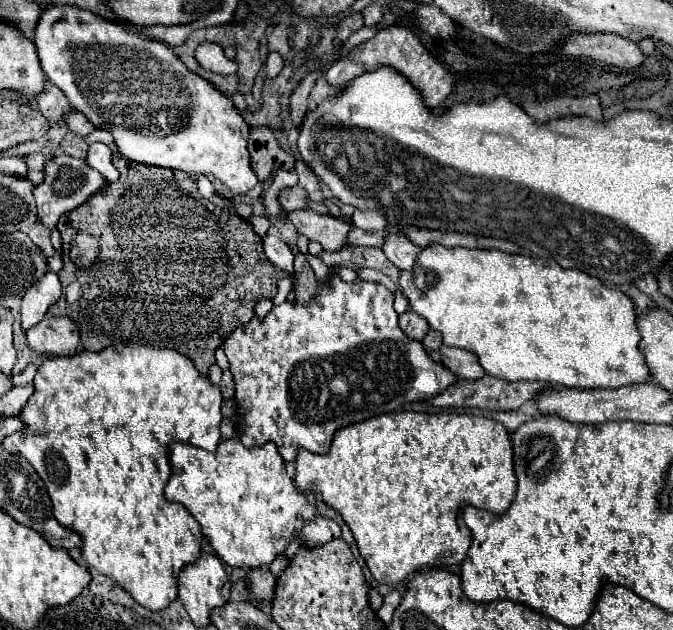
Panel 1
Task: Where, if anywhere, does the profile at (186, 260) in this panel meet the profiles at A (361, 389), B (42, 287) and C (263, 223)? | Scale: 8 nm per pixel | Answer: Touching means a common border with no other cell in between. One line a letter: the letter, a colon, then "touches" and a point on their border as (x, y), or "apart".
A: touches (235, 328)
B: touches (61, 290)
C: touches (253, 229)

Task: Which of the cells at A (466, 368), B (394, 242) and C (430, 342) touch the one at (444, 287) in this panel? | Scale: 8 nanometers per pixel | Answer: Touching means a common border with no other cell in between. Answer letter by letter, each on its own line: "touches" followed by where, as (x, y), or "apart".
A: touches (467, 350)
B: touches (413, 266)
C: touches (438, 332)

